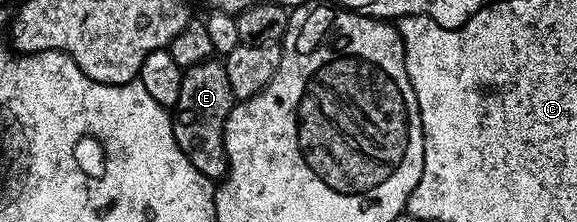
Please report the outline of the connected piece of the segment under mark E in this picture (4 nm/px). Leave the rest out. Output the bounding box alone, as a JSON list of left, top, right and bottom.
[171,61,234,180]

